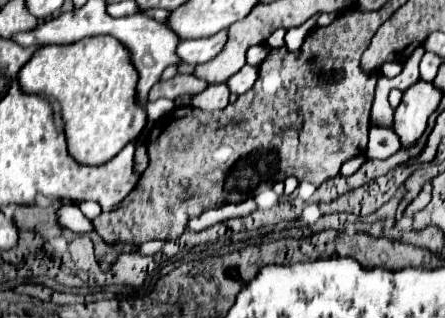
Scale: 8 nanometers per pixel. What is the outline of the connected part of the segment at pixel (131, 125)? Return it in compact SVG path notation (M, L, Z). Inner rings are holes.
M99 35L81 39L69 45L47 45L41 47L31 61L21 69L19 85L25 93L49 95L61 103L61 115L65 121L69 153L83 165L103 165L113 159L129 141L139 137L147 123L147 111L137 101L137 69L133 67L129 49L115 37Z

